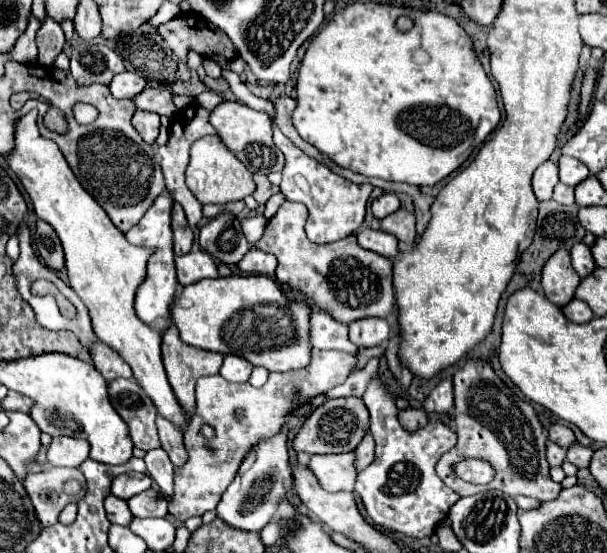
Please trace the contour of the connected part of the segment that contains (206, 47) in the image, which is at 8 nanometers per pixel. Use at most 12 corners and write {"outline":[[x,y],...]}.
{"outline":[[173,18],[159,26],[161,38],[183,62],[187,50],[205,58],[235,58],[221,30],[199,28],[197,18]]}

